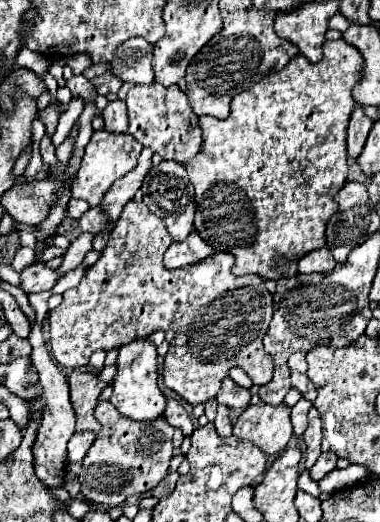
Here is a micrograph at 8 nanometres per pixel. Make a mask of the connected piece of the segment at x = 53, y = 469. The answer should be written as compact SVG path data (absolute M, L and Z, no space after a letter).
M49 291L39 293L39 295L31 295L29 297L29 305L35 311L35 323L31 325L31 333L29 333L29 343L33 347L31 351L31 363L37 369L37 377L39 377L39 385L41 385L41 395L39 399L45 403L41 409L41 419L39 419L39 427L37 427L37 439L33 443L33 467L35 467L35 475L39 477L39 481L43 481L49 487L59 487L63 483L63 467L67 463L67 441L69 437L75 433L75 413L69 401L69 383L65 379L65 375L61 373L61 367L51 359L49 351L45 349L45 341L43 341L43 327L41 321L47 315L47 299L51 297Z

